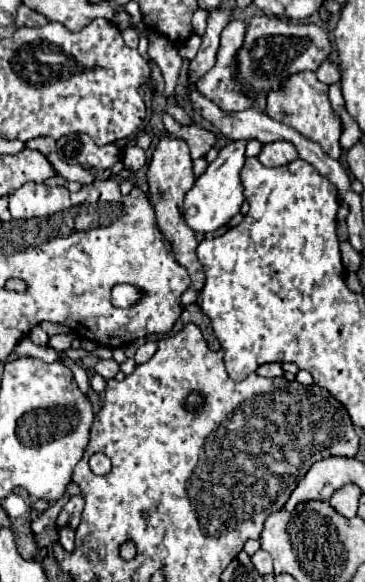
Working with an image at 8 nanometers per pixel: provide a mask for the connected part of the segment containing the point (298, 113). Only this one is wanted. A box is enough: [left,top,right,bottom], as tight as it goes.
[267,71,341,159]

